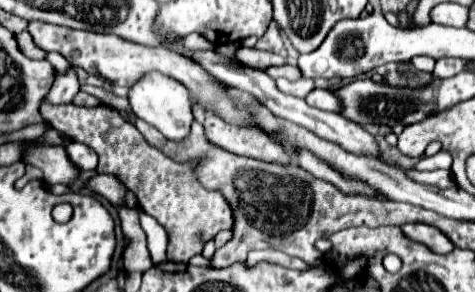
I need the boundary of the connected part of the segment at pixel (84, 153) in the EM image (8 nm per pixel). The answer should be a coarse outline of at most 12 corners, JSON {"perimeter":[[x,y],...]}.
{"perimeter":[[67,142],[65,150],[79,170],[95,170],[97,154],[85,144]]}

